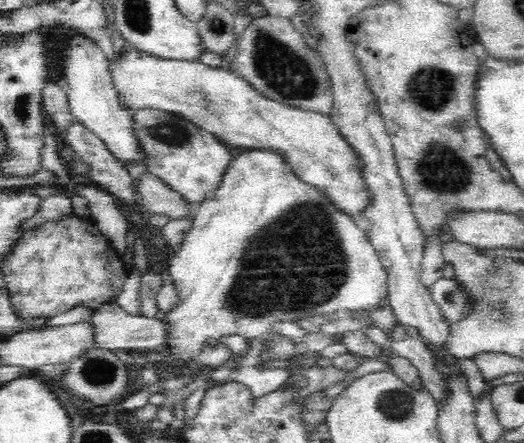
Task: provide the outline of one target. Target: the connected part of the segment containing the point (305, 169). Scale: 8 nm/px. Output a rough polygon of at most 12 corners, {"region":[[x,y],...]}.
{"region":[[111,58],[130,110],[177,114],[272,151],[364,225],[365,163],[329,116],[227,67]]}

